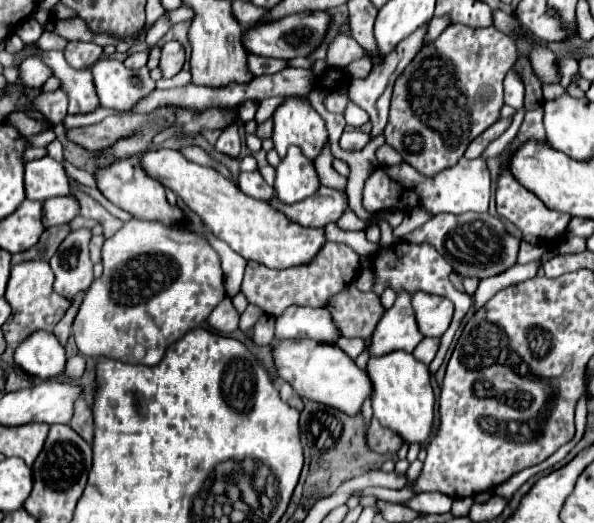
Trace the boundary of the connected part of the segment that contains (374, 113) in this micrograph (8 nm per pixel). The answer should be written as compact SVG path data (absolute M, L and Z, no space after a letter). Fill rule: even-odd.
M428 24L420 26L420 28L418 28L416 32L412 32L408 38L404 38L390 54L382 56L382 60L372 66L372 70L370 70L370 74L368 74L366 78L352 78L352 80L350 80L348 98L350 98L356 106L360 106L362 110L368 112L370 124L372 124L370 138L376 138L378 134L384 132L384 126L386 126L386 122L388 122L388 106L390 106L390 96L392 96L394 80L396 80L398 74L404 70L404 66L408 66L408 62L414 58L414 54L422 48L426 32L428 32Z

